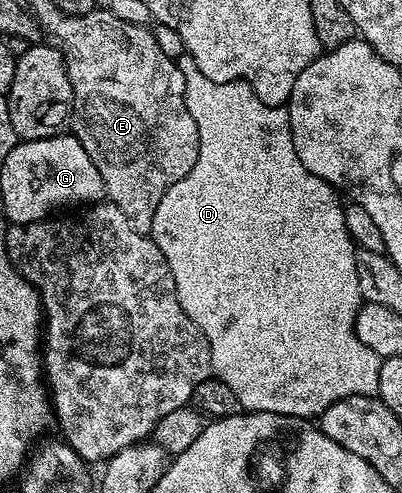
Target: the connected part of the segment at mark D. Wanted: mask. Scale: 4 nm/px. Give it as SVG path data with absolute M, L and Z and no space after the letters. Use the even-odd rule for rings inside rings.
M184 55L181 58L178 64L184 76L184 102L190 115L194 115L194 123L198 123L198 163L194 163L194 167L190 167L185 177L178 179L178 183L174 183L166 191L166 195L162 195L162 203L158 203L158 211L154 211L150 236L158 251L166 255L166 263L170 267L170 275L174 275L176 294L178 303L182 303L182 311L186 311L186 315L194 319L202 335L206 335L214 376L234 391L241 410L249 413L277 413L287 417L316 419L324 413L326 407L347 397L377 396L380 392L382 359L374 351L370 351L370 347L366 347L366 343L362 343L362 339L358 339L356 334L356 316L362 304L356 270L358 246L348 234L344 222L345 206L340 205L341 198L337 190L318 179L318 175L306 171L302 159L298 159L298 151L294 151L288 111L284 105L268 104L257 90L251 89L243 81L227 81L224 85L214 83L206 79L202 71L198 71L192 57Z

